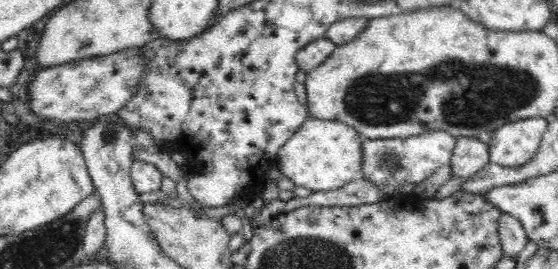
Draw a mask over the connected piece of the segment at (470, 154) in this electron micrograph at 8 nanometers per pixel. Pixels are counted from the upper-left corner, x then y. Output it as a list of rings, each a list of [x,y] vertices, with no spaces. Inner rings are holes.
[[[457,137],[454,153],[450,160],[453,177],[469,178],[490,163],[487,143],[476,137]]]

